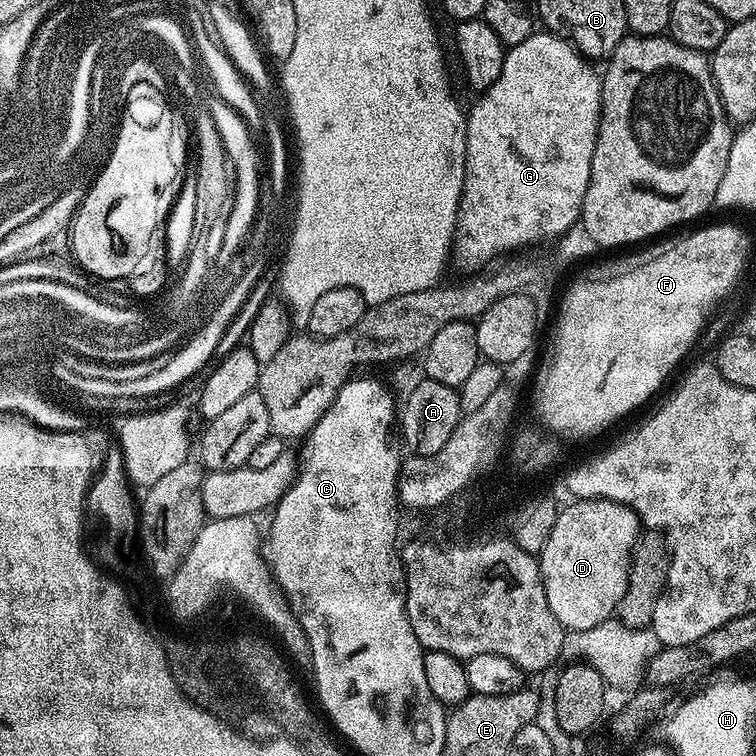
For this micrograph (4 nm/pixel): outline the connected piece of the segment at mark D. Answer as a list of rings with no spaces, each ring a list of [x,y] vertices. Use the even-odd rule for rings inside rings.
[[[573,499],[556,513],[554,530],[538,554],[546,602],[566,630],[584,631],[613,619],[628,585],[628,567],[642,525],[632,508],[613,500]]]

